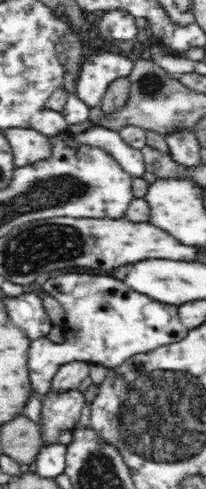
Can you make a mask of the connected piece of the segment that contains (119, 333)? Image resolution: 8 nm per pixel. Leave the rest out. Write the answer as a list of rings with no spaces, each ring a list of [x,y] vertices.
[[[60,274],[58,278],[52,277],[40,285],[42,292],[56,298],[64,308],[66,340],[55,343],[42,337],[30,342],[28,377],[31,390],[39,396],[50,391],[52,378],[64,364],[76,360],[106,369],[118,368],[132,356],[182,341],[189,334],[188,328],[181,324],[178,308],[142,295],[110,276]]]

